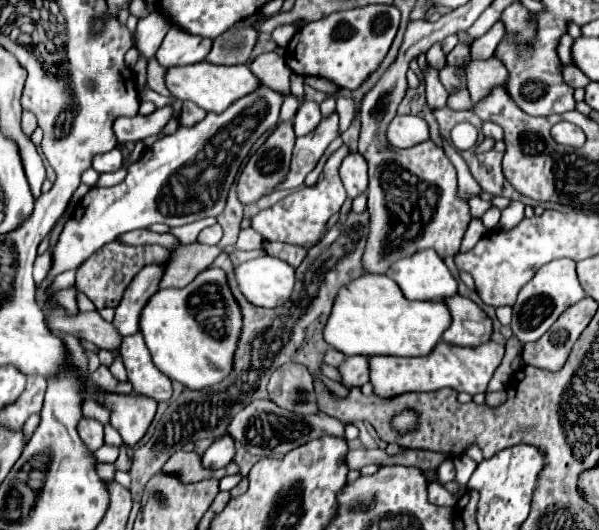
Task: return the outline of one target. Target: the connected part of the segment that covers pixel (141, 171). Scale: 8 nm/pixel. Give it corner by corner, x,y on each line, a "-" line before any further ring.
261,84
251,94
235,100
221,114
209,112
199,124
191,128
181,126
175,134
153,142
141,160
131,164
129,174
121,184
89,190
59,234
57,244
51,248
51,270
37,286
37,298
47,294
55,276
65,270
79,268
93,252
125,232
147,228
155,222
183,226
207,216
219,216
225,208
227,192
235,174
251,146
261,134
277,126
283,100
285,96
281,92

